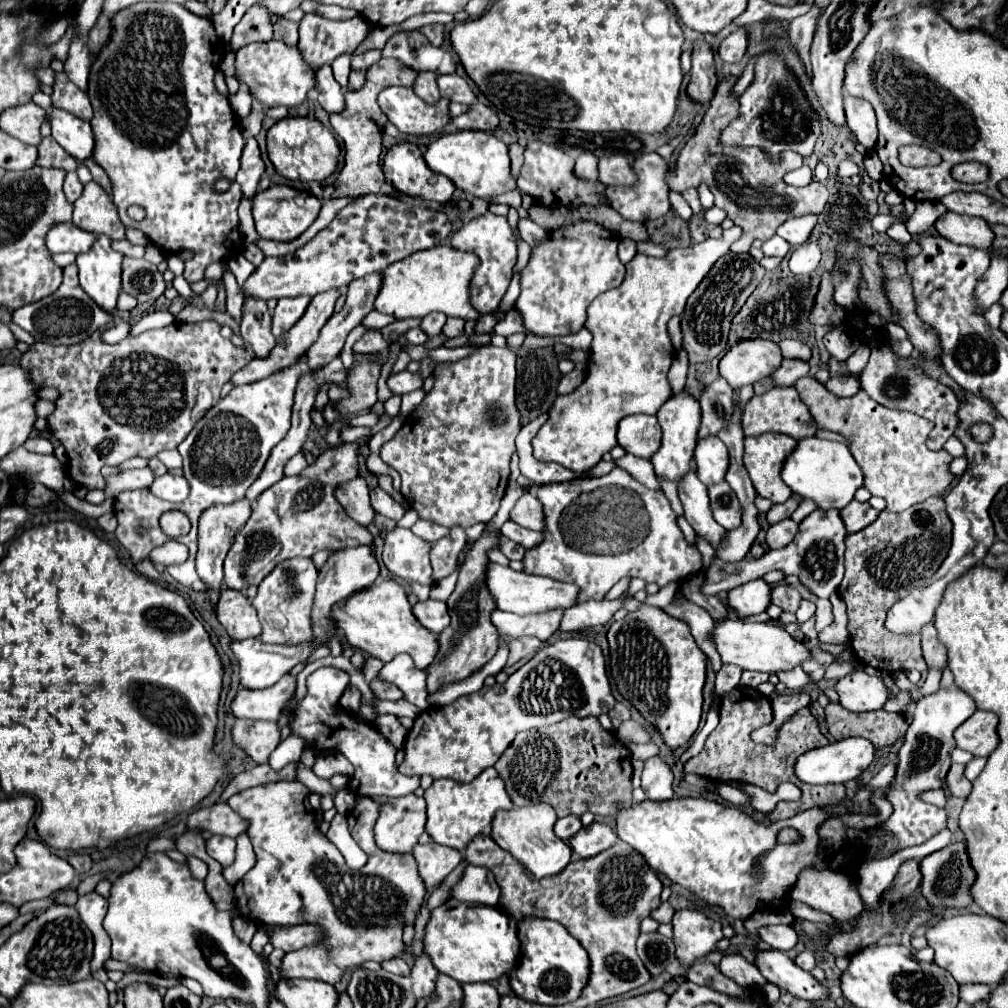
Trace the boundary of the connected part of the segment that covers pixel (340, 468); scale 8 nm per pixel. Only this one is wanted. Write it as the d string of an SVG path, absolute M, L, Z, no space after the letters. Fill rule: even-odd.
M366 435L366 437L362 437L362 439L358 439L358 441L352 441L352 443L342 443L342 445L338 445L336 449L326 449L318 459L316 459L316 463L314 465L310 465L310 467L306 467L302 473L298 473L298 475L294 475L294 477L284 477L284 479L280 479L278 483L274 483L272 487L268 487L264 493L260 493L258 495L258 499L256 499L256 503L254 503L254 509L252 509L252 515L250 515L250 519L246 521L246 525L244 525L244 529L240 529L238 533L236 533L236 537L234 537L234 543L232 543L232 547L230 547L230 551L228 551L228 555L226 555L226 561L224 561L224 583L226 583L226 587L230 587L230 589L236 589L236 591L242 591L242 589L246 589L246 587L250 587L250 585L260 585L260 579L264 579L280 561L284 561L284 559L290 559L290 557L296 557L296 555L302 555L302 557L312 557L316 551L320 551L320 549L334 549L334 551L338 551L338 549L346 549L346 547L360 547L360 545L372 545L372 535L370 535L370 531L366 529L366 527L362 527L360 523L356 523L354 519L350 519L348 515L346 515L346 511L340 507L340 503L334 499L334 489L336 489L336 485L340 485L342 481L348 481L348 479L354 479L356 475L358 475L358 453L360 453L360 447L368 441L368 437L372 437L372 435Z

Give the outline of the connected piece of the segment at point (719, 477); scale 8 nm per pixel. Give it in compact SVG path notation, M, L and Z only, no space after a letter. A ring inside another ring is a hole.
M718 437L698 439L696 451L694 451L694 463L696 463L696 475L702 483L712 485L712 483L724 481L724 475L728 469L726 445Z

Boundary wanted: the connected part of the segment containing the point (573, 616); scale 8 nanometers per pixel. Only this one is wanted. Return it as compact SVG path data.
M624 593L618 599L602 599L602 601L584 601L578 603L576 607L572 607L572 611L568 611L568 615L562 617L560 629L562 631L574 631L574 629L584 629L584 627L596 627L596 625L604 625L608 621L612 621L614 613L618 609L624 607L624 603L630 599L632 595Z

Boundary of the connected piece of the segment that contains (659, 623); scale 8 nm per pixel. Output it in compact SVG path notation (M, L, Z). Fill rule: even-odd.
M644 605L610 625L608 645L610 675L616 689L658 729L672 751L684 747L700 723L702 685L706 679L706 655L694 643L688 625L656 607Z

